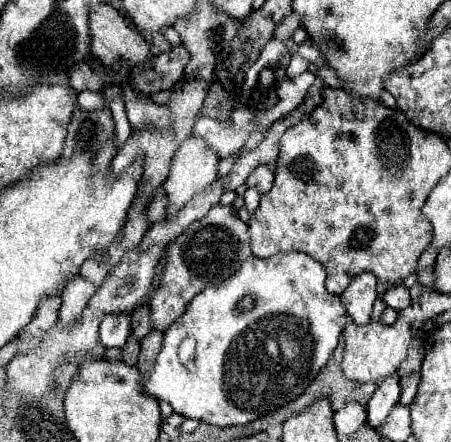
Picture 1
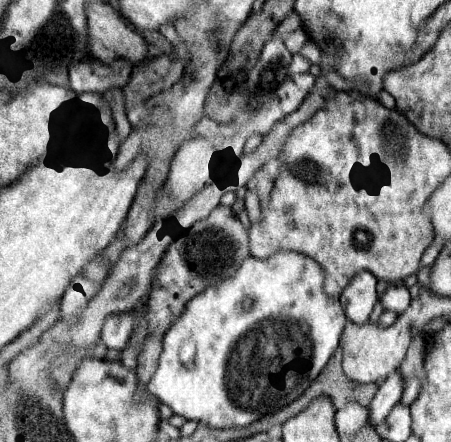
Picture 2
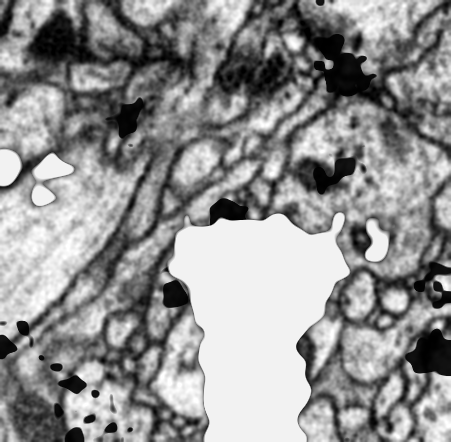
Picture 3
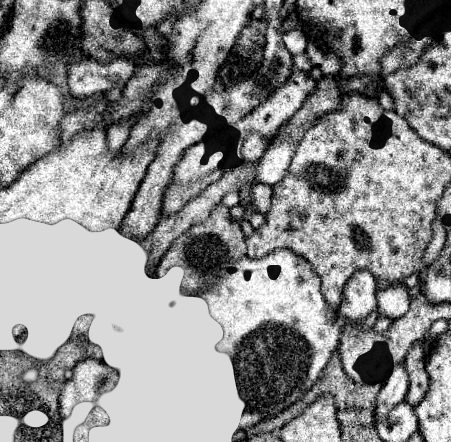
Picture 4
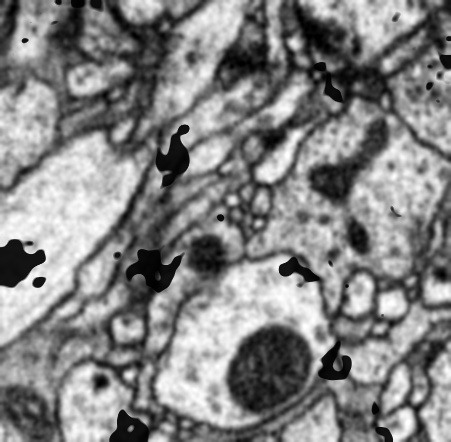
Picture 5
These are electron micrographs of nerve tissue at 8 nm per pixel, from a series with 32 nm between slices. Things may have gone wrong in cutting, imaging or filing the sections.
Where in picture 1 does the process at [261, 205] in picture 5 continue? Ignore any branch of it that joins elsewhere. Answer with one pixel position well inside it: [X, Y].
[262, 178]

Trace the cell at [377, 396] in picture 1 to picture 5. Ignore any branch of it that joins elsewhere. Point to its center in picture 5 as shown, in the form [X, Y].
[396, 395]

